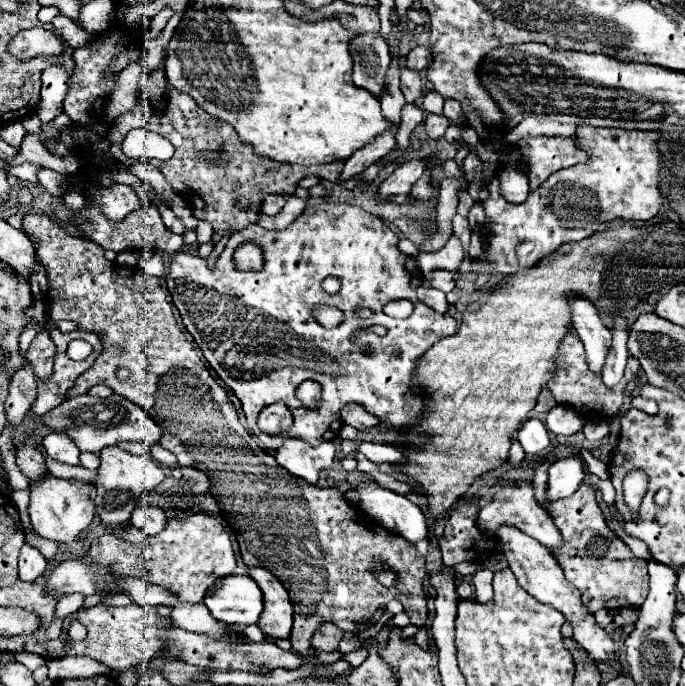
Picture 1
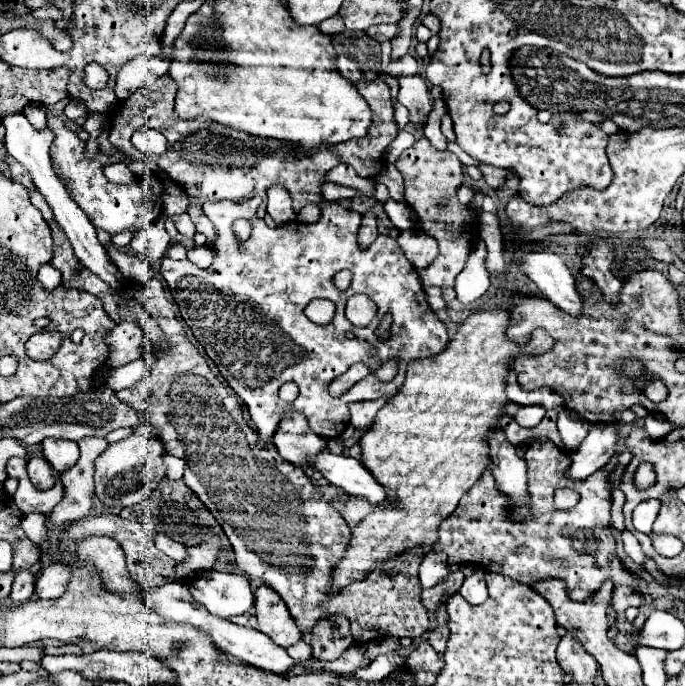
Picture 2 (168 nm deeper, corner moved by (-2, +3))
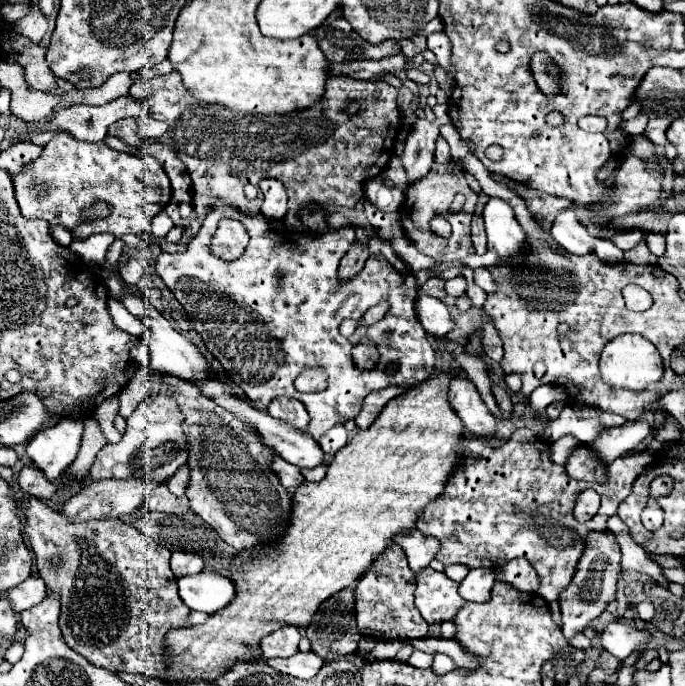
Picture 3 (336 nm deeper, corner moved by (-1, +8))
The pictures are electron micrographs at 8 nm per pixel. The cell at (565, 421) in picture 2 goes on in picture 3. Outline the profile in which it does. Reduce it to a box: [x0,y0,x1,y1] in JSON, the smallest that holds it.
[551,435,581,465]

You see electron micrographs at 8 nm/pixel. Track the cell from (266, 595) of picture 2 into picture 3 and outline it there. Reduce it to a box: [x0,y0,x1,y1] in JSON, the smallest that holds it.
[261,625,301,657]

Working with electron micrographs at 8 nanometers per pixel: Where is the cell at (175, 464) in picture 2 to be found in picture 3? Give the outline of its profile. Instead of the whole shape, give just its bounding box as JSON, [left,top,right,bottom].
[167,465,189,497]

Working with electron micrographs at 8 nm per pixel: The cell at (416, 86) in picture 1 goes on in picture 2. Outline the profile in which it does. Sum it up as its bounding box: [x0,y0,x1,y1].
[398,76,432,126]

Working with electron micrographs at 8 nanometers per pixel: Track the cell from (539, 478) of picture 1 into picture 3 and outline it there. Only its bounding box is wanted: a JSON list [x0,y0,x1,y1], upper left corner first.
[419,437,663,603]

